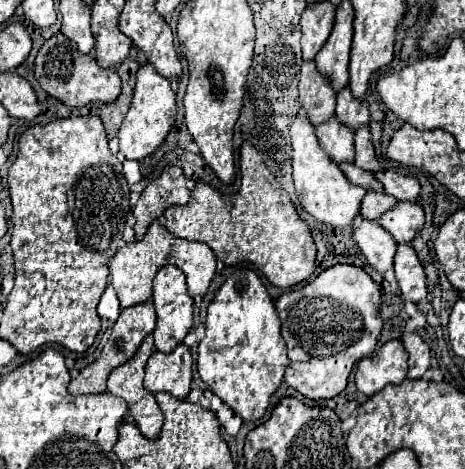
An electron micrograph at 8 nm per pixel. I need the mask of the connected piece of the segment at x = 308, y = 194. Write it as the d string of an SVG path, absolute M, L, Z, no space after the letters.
M302 112L290 124L290 144L294 150L294 156L292 156L294 184L296 184L296 192L304 210L310 216L314 216L318 222L324 222L336 228L352 226L354 218L360 212L360 202L366 190L362 186L348 182L344 172L338 168L338 164L328 158L328 154L322 150L316 138L314 126L308 122L308 118Z

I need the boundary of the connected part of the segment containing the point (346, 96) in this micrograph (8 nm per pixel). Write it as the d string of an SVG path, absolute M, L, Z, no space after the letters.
M350 86L338 92L338 106L336 106L336 116L340 122L350 126L352 130L366 126L370 122L370 110L366 100L358 100L352 96Z

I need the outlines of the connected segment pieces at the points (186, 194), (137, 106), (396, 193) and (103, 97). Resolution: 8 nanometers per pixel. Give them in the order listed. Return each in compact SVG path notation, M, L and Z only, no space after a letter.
M170 166L162 172L162 176L148 184L146 190L142 192L138 206L134 208L134 218L136 218L136 240L140 240L148 226L164 214L168 206L174 204L188 204L190 200L190 190L186 186L186 176L178 166Z
M144 64L136 72L134 98L118 132L120 152L124 154L126 160L144 160L146 156L152 156L156 148L166 140L174 122L176 122L176 94L172 92L170 82L164 76L160 76L152 64Z
M384 170L380 174L374 174L376 180L384 186L384 192L394 196L400 202L414 202L420 194L420 182L410 176L400 176L392 170Z
M62 32L52 36L50 40L46 40L42 44L42 48L38 50L38 56L34 62L34 76L48 96L60 100L62 104L66 104L70 108L82 108L92 102L110 104L120 94L120 78L118 78L116 70L98 68L94 56L80 54L76 44L72 40L68 40Z

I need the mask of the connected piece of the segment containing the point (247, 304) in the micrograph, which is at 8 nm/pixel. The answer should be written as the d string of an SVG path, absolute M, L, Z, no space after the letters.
M242 268L226 278L208 306L206 336L198 344L196 368L206 384L244 422L256 422L266 414L270 398L282 384L288 366L286 342L280 336L280 320L270 294L254 270Z

